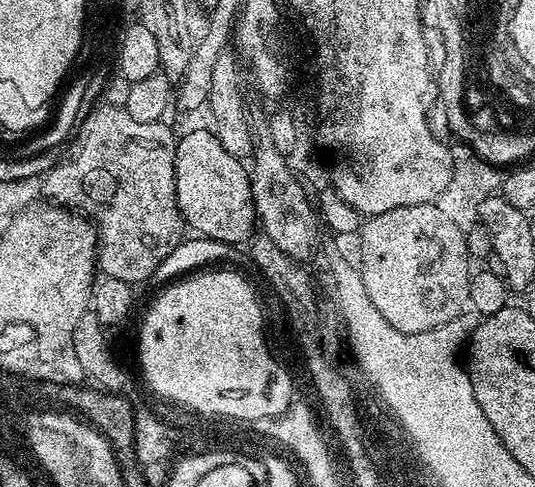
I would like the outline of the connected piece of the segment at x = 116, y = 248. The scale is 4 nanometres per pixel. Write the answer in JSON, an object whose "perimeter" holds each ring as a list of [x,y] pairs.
{"perimeter":[[[96,104],[91,107],[92,110],[83,115],[79,119],[78,125],[75,127],[74,133],[71,135],[70,141],[67,143],[66,149],[63,151],[62,157],[56,165],[51,166],[43,175],[44,194],[49,203],[65,207],[73,212],[79,212],[85,218],[91,220],[96,227],[96,236],[98,239],[98,270],[105,278],[113,278],[114,280],[122,280],[131,284],[137,282],[148,282],[153,272],[158,268],[158,264],[162,264],[162,260],[166,260],[166,256],[170,256],[170,252],[174,252],[174,248],[185,237],[186,232],[178,232],[178,220],[184,220],[180,212],[168,210],[168,216],[158,218],[158,204],[142,204],[142,148],[140,148],[140,122],[134,120],[134,116],[130,116],[130,112],[126,112],[123,106],[109,106],[107,104]]]}

